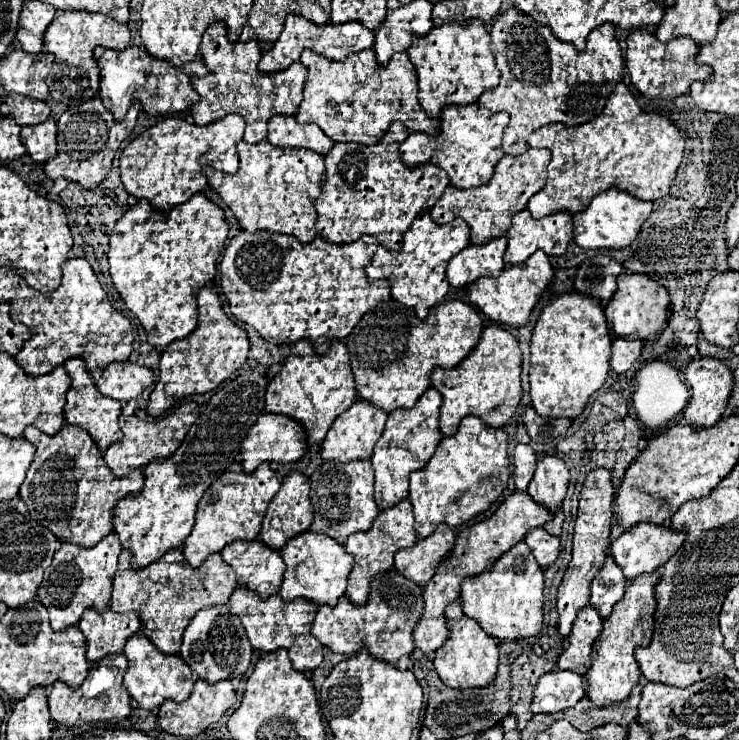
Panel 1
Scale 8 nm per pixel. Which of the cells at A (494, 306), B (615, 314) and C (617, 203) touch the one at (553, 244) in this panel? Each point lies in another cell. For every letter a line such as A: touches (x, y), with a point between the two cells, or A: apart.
A: touches (529, 257)
B: apart
C: touches (572, 229)

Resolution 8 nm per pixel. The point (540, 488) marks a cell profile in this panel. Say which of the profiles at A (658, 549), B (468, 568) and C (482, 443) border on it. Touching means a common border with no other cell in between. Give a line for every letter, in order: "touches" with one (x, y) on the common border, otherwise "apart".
A: apart
B: touches (538, 503)
C: apart

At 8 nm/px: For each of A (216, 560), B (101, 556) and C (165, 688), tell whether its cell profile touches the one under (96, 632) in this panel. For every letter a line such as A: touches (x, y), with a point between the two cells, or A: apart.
A: touches (129, 611)
B: touches (91, 607)
C: touches (128, 639)

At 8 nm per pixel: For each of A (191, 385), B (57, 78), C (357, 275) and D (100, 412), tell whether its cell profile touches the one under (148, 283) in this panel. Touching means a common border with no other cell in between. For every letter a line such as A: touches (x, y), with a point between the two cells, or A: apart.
A: touches (197, 319)
B: apart
C: touches (223, 248)
D: apart

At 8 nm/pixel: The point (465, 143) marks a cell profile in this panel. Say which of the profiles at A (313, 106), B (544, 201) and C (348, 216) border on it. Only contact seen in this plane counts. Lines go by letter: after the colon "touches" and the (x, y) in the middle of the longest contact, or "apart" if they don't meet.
A: touches (428, 133)
B: apart
C: touches (423, 164)

